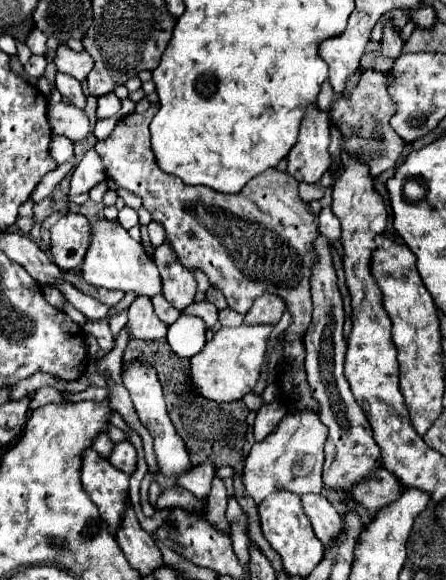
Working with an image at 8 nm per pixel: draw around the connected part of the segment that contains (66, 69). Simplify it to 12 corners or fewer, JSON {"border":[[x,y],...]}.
{"border":[[63,44],[53,62],[57,72],[81,82],[93,68],[87,52],[75,52]]}

